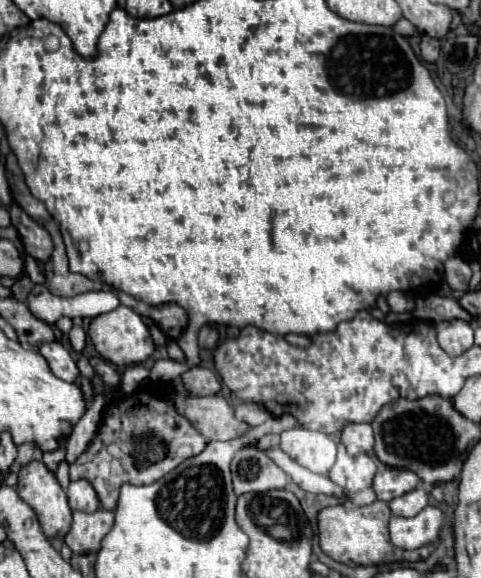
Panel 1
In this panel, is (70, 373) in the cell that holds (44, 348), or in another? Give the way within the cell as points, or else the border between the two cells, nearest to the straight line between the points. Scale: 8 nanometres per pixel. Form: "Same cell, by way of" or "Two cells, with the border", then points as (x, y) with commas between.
Same cell, by way of (51, 355), (66, 359), (72, 369)

